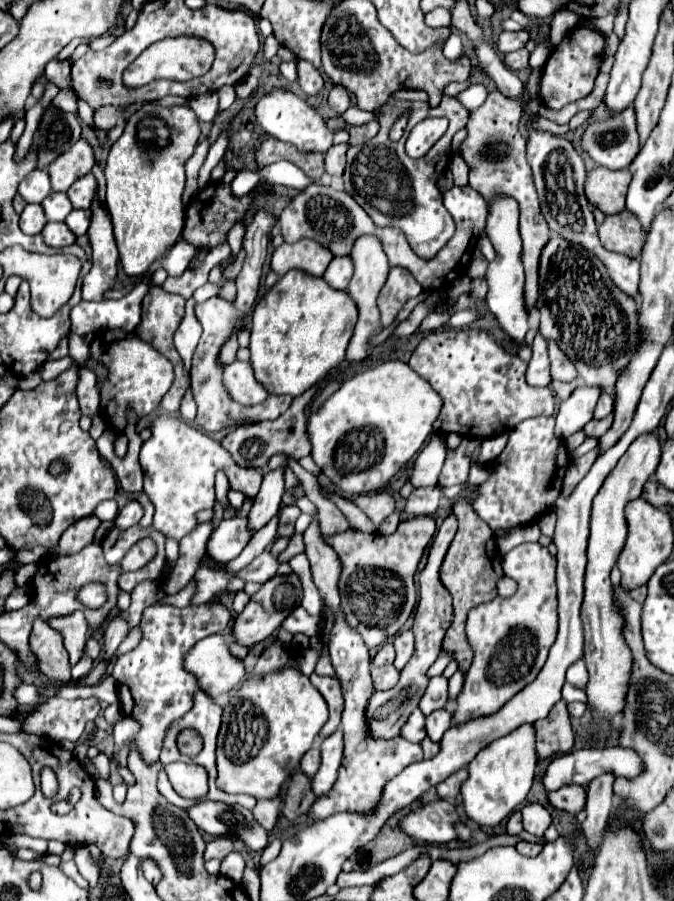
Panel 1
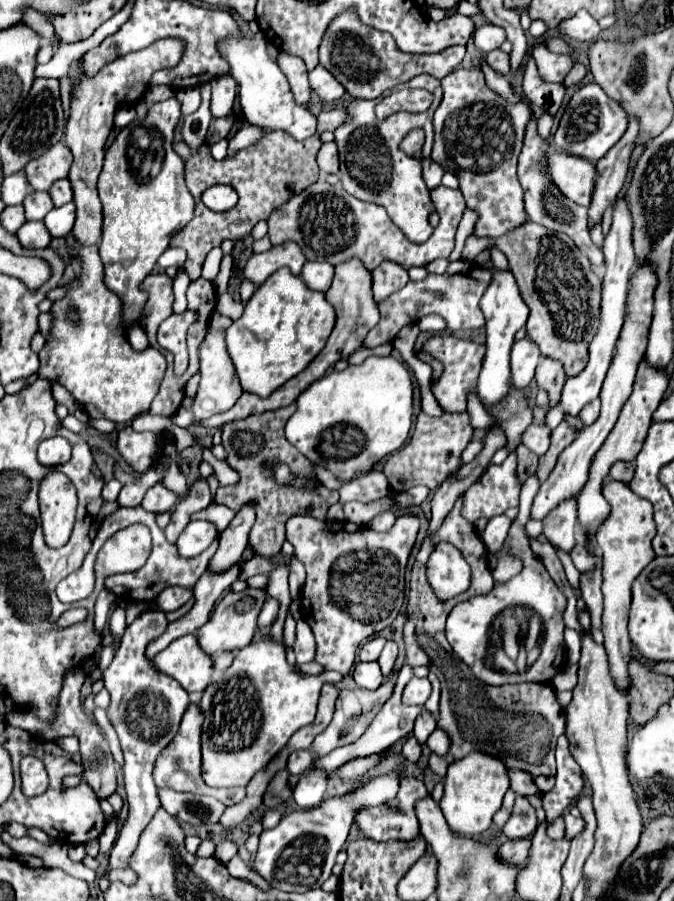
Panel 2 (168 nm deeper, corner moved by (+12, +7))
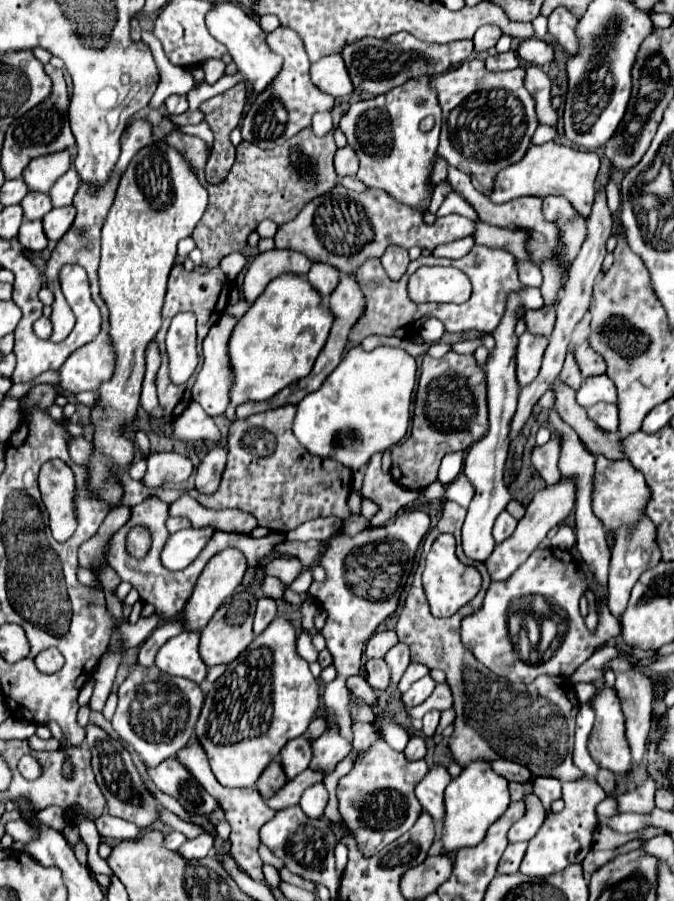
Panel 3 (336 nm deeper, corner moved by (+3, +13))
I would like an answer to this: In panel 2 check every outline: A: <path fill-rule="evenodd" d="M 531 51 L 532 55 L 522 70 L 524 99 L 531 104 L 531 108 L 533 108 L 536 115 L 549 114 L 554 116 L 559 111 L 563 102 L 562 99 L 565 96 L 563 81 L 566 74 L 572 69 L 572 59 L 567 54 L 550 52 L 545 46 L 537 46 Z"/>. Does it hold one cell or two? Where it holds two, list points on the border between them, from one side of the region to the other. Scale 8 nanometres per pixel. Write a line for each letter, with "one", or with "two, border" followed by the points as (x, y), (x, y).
A: two, border (532, 57), (538, 75), (542, 79), (562, 84)

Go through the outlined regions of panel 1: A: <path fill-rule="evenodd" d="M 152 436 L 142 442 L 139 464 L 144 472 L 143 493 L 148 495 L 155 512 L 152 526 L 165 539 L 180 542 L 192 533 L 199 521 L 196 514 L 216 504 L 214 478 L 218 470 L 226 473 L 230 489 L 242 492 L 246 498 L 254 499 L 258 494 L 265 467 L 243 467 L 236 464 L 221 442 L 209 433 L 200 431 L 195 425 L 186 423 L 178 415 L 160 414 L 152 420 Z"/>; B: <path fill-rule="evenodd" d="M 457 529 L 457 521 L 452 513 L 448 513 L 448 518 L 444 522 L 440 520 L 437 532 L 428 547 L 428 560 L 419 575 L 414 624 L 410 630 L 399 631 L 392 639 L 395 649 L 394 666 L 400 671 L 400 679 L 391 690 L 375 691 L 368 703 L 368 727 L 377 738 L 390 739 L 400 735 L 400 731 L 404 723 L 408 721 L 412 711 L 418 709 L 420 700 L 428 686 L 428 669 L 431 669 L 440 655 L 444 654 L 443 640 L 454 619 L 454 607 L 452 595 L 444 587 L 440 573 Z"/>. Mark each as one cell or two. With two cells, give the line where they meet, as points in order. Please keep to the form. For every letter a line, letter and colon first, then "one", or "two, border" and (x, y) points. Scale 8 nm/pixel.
A: one
B: two, border (411, 628), (414, 636), (413, 654), (400, 671)

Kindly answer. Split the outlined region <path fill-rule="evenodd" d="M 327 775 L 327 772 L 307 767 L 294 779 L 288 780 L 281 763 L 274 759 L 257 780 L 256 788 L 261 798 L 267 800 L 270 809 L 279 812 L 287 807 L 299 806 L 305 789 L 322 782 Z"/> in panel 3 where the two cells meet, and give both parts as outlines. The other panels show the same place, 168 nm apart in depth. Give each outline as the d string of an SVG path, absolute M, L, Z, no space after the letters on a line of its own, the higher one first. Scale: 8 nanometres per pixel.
M274 759L257 780L256 788L258 793L261 793L263 800L272 799L277 792L280 792L280 789L284 788L287 780L288 778L281 763Z
M307 767L294 779L287 780L284 788L280 789L280 792L277 792L272 799L266 799L267 805L269 805L270 809L274 809L275 812L287 809L287 807L299 806L305 789L315 783L322 782L327 775L327 772Z

